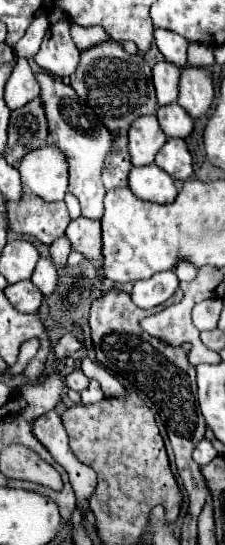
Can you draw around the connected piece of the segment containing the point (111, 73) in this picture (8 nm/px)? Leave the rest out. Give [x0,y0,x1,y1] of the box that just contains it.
[71,40,157,190]

